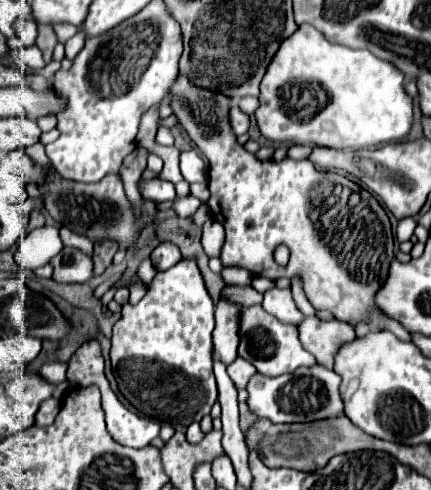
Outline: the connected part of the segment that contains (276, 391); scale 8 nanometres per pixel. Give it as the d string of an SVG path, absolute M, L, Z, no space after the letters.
M314 364L308 368L298 368L296 372L282 374L276 378L256 372L252 376L252 380L248 380L246 404L248 404L250 412L254 412L258 418L268 418L274 424L322 420L322 418L336 416L344 410L338 386L340 386L340 376L334 370L328 370L320 364Z

